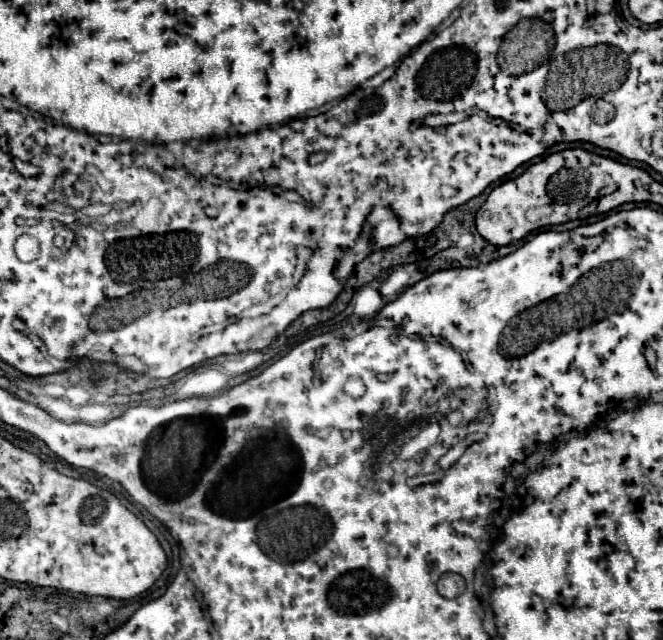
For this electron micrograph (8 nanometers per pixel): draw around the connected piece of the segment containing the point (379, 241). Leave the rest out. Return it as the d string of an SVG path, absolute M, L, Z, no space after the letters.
M384 220L384 222L380 222L380 226L378 226L380 230L374 230L371 234L371 243L372 249L380 250L380 248L390 248L390 246L394 246L396 242L400 244L404 238L408 238L408 234L406 232L402 232L400 234L400 230L404 230L396 220Z

